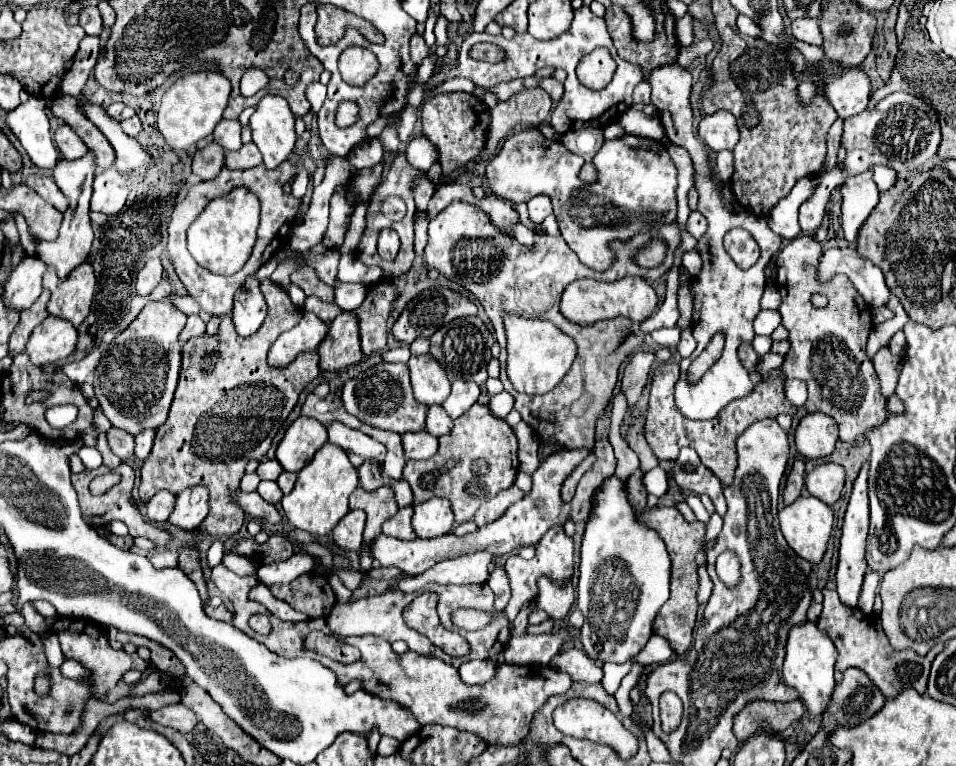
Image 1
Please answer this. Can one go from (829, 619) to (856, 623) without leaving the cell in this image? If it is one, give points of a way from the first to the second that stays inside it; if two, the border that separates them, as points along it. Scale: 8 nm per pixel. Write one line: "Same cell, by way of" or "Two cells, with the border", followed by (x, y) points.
Same cell, by way of (842, 629)

